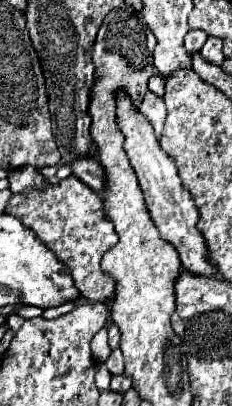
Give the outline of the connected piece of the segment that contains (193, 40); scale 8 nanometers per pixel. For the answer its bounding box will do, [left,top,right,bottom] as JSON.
[185,30,207,52]

